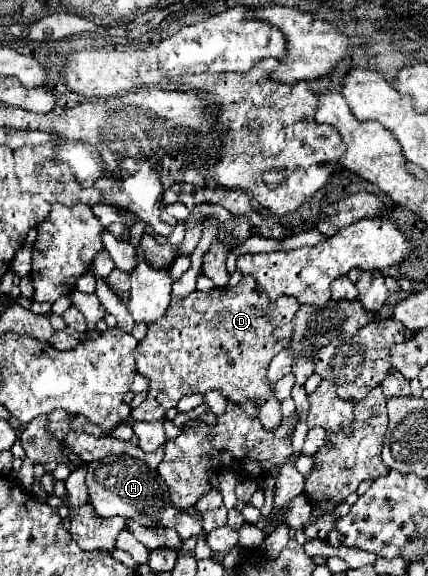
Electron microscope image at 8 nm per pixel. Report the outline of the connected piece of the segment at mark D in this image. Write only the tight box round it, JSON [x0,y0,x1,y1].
[132,278,300,430]

